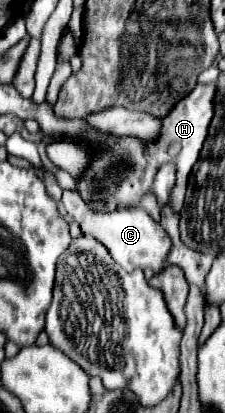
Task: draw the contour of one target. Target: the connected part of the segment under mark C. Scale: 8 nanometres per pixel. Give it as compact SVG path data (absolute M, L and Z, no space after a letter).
M65 189L63 191L63 197L61 197L67 213L79 221L81 229L83 229L83 235L91 235L95 237L97 241L101 241L109 253L113 253L113 259L133 271L133 269L145 269L145 267L151 267L155 273L161 273L163 267L167 265L167 257L169 257L169 251L173 247L173 241L171 237L167 235L165 227L161 225L161 221L155 221L145 209L141 207L135 207L135 209L127 209L127 211L115 211L115 213L105 213L105 211L91 211L83 199L77 195L77 191L71 191L71 189Z

